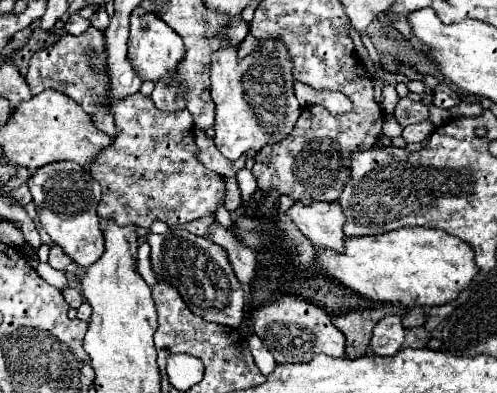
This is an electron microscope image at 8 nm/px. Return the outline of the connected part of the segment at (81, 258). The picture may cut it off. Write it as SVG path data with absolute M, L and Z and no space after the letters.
M56 161L38 167L30 175L28 187L36 203L38 219L50 239L82 267L98 261L104 253L104 237L100 229L100 217L96 213L96 205L100 201L100 183L92 179L90 171L72 161Z

